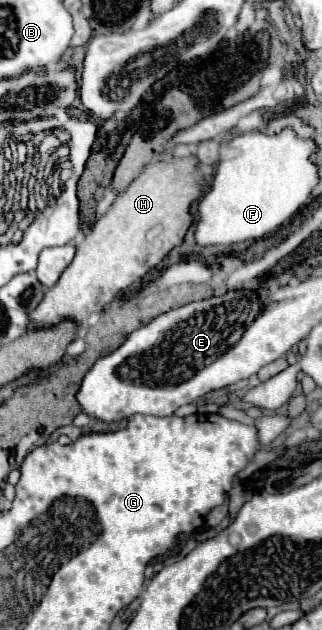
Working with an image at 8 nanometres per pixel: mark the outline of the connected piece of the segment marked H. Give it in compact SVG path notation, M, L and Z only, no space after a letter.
M194 156L172 158L148 166L116 196L105 216L94 222L56 286L48 288L38 308L28 314L30 328L46 330L64 320L74 320L78 328L84 328L92 312L110 304L118 292L140 280L162 262L172 248L182 244L192 222L190 204L202 196L202 186L204 176L198 174Z

